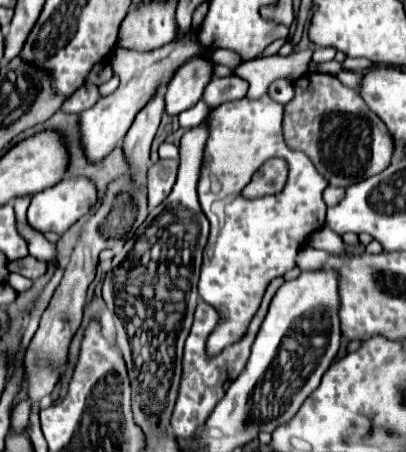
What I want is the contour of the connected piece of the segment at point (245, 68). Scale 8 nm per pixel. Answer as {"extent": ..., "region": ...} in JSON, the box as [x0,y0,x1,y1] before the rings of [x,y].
{"extent":[232,50,314,98],"region":[[[304,50],[304,52],[294,52],[290,56],[266,56],[266,58],[256,58],[248,62],[240,62],[232,72],[246,82],[250,82],[248,98],[258,98],[268,92],[270,84],[276,80],[288,80],[296,82],[308,72],[308,64],[312,60],[314,50]]]}

